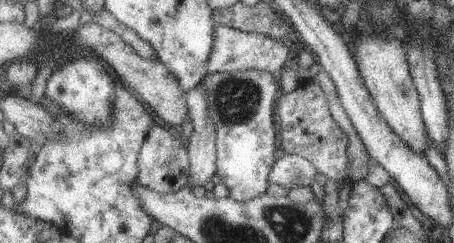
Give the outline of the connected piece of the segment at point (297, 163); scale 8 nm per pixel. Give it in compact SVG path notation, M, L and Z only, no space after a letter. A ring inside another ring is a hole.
M281 153L270 174L270 182L279 184L287 191L309 188L319 174L317 167L305 157Z

